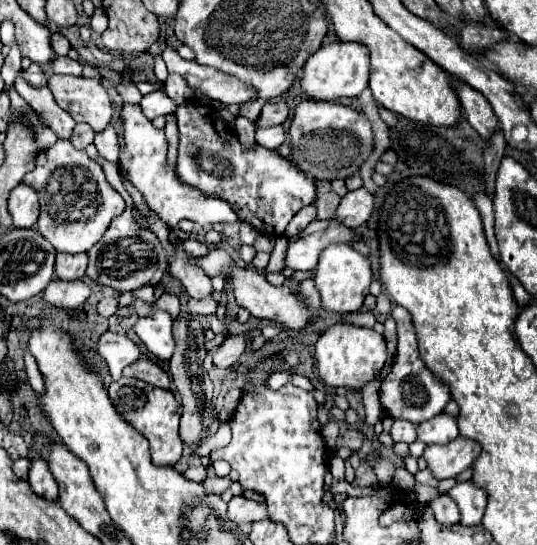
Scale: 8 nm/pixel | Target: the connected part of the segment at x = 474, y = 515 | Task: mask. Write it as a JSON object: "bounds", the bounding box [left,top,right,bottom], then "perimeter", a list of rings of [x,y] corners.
{"bounds":[448,483,486,527],"perimeter":[[[460,483],[454,485],[448,495],[456,501],[458,509],[460,509],[460,525],[464,527],[474,527],[482,523],[484,517],[484,509],[486,509],[486,493],[474,485]]]}

